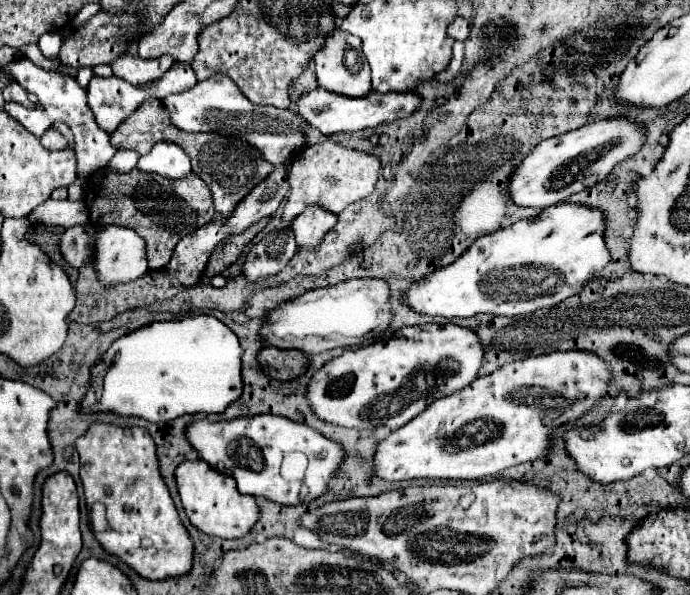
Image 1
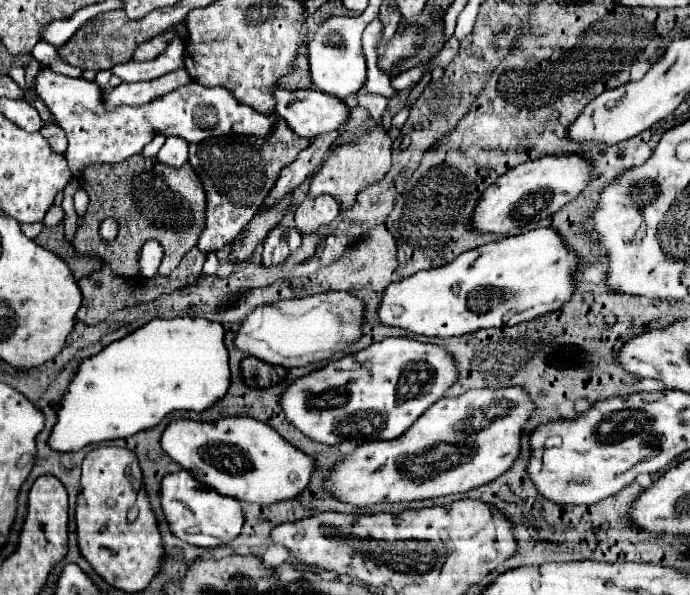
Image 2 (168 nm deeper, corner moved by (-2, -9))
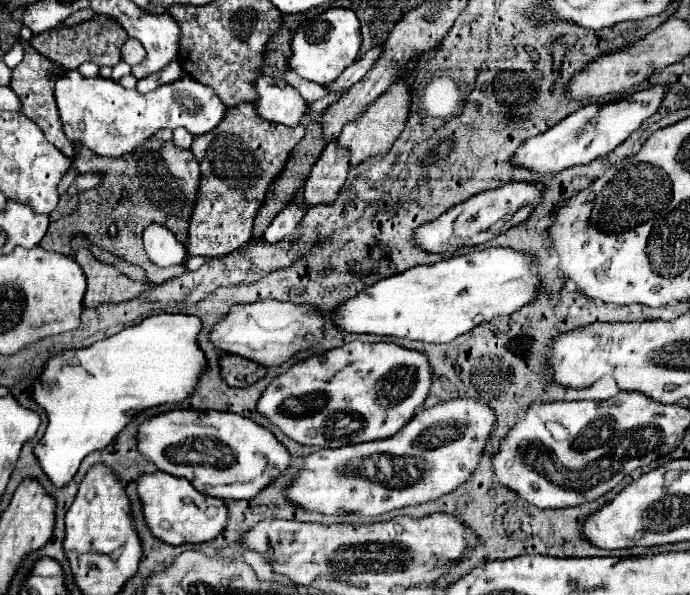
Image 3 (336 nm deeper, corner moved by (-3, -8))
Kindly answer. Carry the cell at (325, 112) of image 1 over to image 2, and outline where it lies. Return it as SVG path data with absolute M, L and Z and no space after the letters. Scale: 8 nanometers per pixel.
M277 86L273 90L273 98L275 98L277 116L281 116L295 134L305 136L305 138L313 138L317 134L325 134L325 132L337 130L349 118L349 108L343 102L339 102L335 96L323 94L321 90L311 90L311 88L285 90L285 88Z

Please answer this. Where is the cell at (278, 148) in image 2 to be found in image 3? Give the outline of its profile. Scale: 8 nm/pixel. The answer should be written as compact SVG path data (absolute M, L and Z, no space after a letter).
M252 103L230 107L224 121L210 133L194 137L192 153L200 161L200 199L188 227L188 253L224 257L252 239L252 223L268 185L284 169L288 153L302 141L304 125L286 127L264 121Z

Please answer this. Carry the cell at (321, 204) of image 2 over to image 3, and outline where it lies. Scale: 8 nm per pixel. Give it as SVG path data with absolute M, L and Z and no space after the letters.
M336 141L328 143L304 183L304 203L332 205L348 177L348 161L346 149L340 149Z

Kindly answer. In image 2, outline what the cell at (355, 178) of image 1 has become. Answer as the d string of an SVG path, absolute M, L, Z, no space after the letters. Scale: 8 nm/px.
M381 122L371 130L367 130L365 134L361 134L359 138L355 138L353 142L335 146L331 154L325 158L321 170L315 174L307 196L315 198L321 194L331 194L341 202L343 208L349 208L351 204L355 204L355 196L363 188L381 180L387 174L387 170L391 168L391 146L393 140Z

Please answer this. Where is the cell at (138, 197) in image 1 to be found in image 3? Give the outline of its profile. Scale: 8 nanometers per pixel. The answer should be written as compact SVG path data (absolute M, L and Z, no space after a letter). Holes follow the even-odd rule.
M146 141L140 149L136 149L132 155L122 157L120 171L110 169L108 157L98 157L88 149L80 149L80 155L76 157L76 169L78 173L96 173L100 177L100 185L96 185L90 191L80 193L80 205L74 213L54 221L48 227L48 233L40 241L40 245L48 251L60 251L60 247L68 247L72 237L84 235L90 243L114 253L116 257L146 267L146 251L142 247L142 233L150 223L158 223L168 227L176 239L186 247L186 233L188 233L188 221L192 217L194 205L198 201L198 189L200 189L200 169L196 157L186 151L178 149L172 141ZM104 223L116 223L118 225L118 237L112 239L104 231Z

